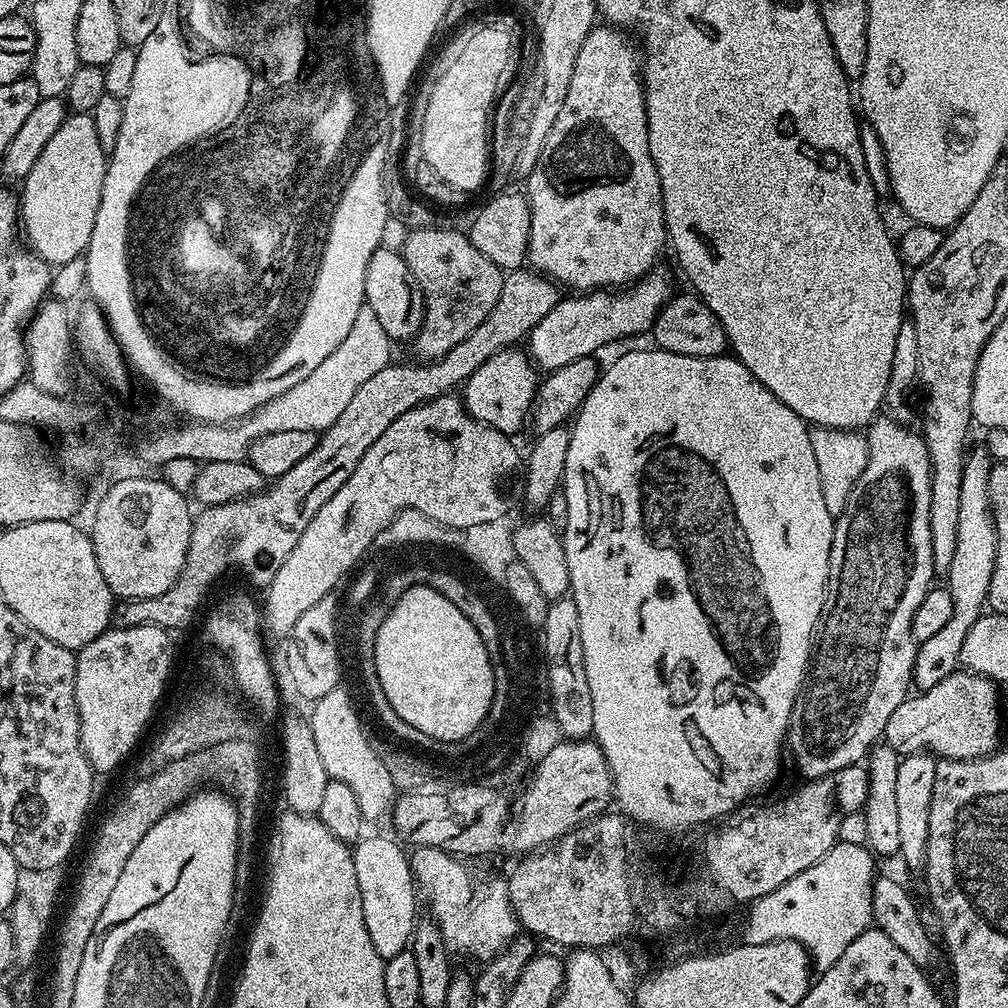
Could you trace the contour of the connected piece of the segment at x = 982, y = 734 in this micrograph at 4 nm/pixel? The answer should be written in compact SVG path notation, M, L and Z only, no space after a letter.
M967 670L951 672L938 686L930 686L930 690L909 695L908 699L890 714L890 722L886 722L882 740L889 748L893 748L901 757L911 752L929 752L937 758L946 760L976 760L980 756L991 756L1001 747L1000 744L1000 696L997 685L984 676Z

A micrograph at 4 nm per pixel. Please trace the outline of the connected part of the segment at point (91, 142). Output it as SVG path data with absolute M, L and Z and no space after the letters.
M68 115L54 138L46 142L46 150L34 162L34 170L22 181L24 193L21 191L18 196L23 235L32 251L50 266L85 255L90 234L94 234L94 218L98 218L107 173L108 160L91 115Z

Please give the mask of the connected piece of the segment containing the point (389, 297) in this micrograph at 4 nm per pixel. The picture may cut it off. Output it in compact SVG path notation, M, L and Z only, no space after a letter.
M381 246L374 250L374 254L370 254L370 262L366 266L364 303L370 310L374 310L374 315L382 325L382 330L386 330L389 340L411 341L424 321L424 295L414 274L410 274L410 266L406 266L403 255L392 248L395 247Z

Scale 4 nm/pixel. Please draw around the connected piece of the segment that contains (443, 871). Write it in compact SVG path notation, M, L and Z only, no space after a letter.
M417 847L411 853L410 863L419 895L428 899L431 919L439 926L442 938L453 953L461 952L479 962L487 962L516 939L518 921L508 897L507 879L492 876L489 880L475 880L464 865L467 863L437 848Z

